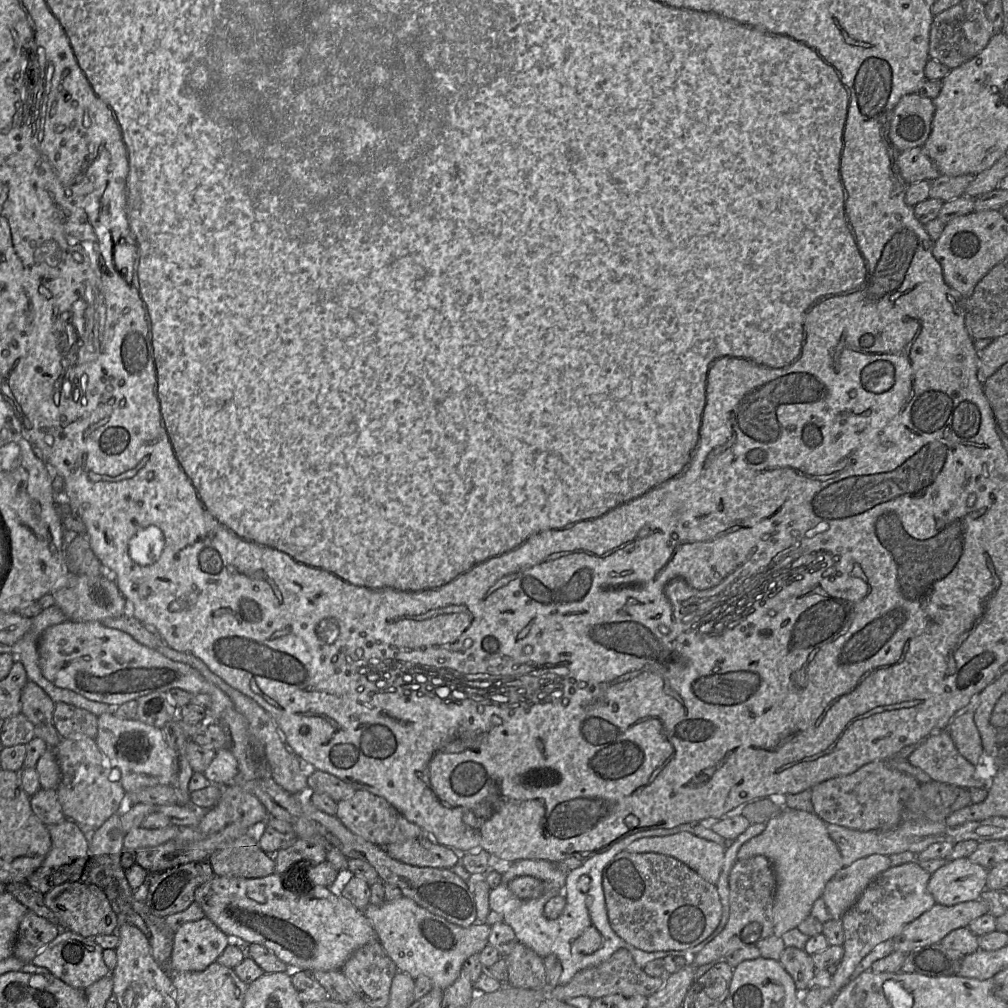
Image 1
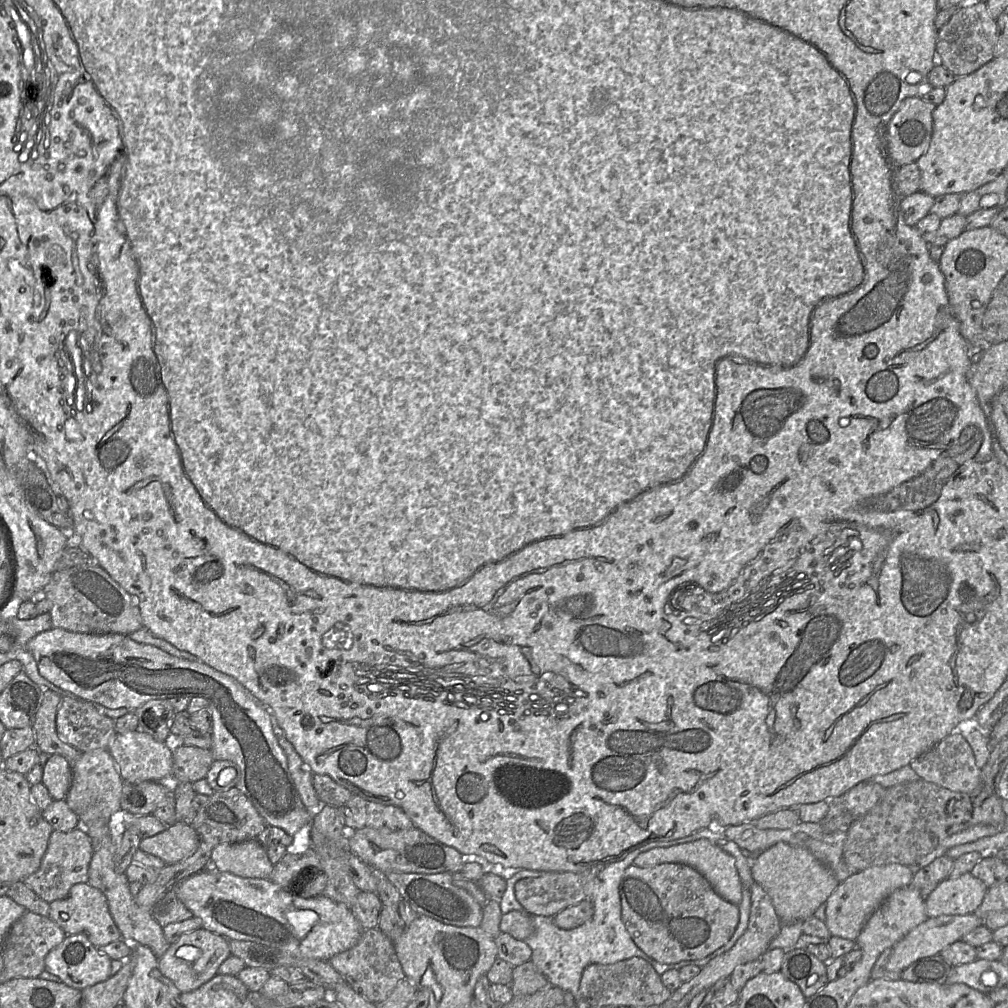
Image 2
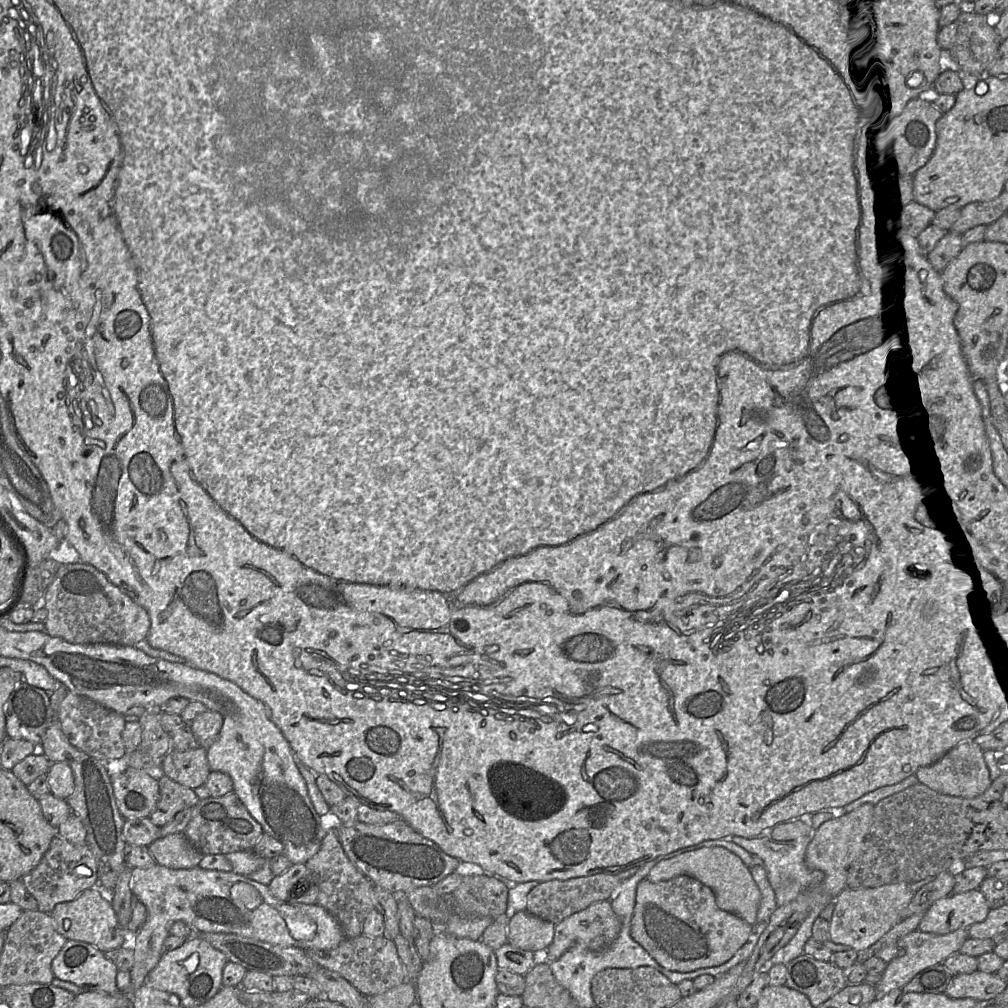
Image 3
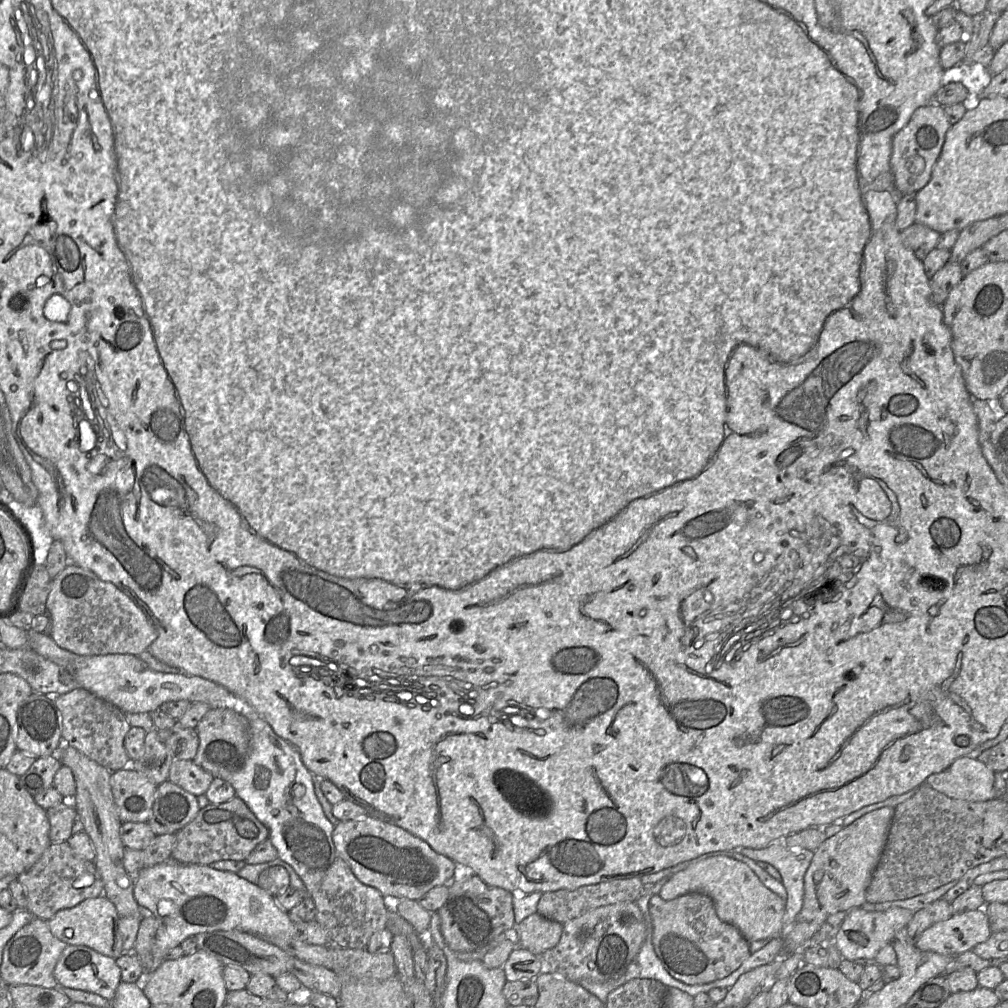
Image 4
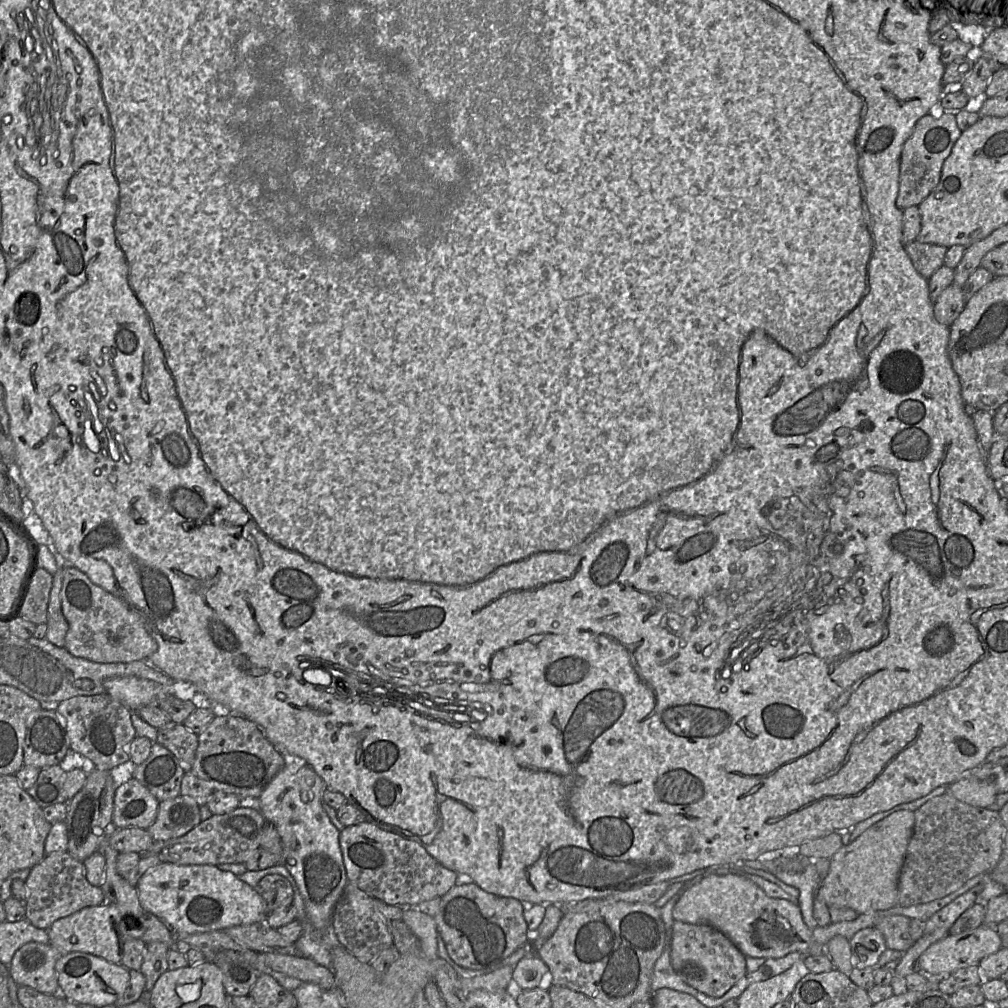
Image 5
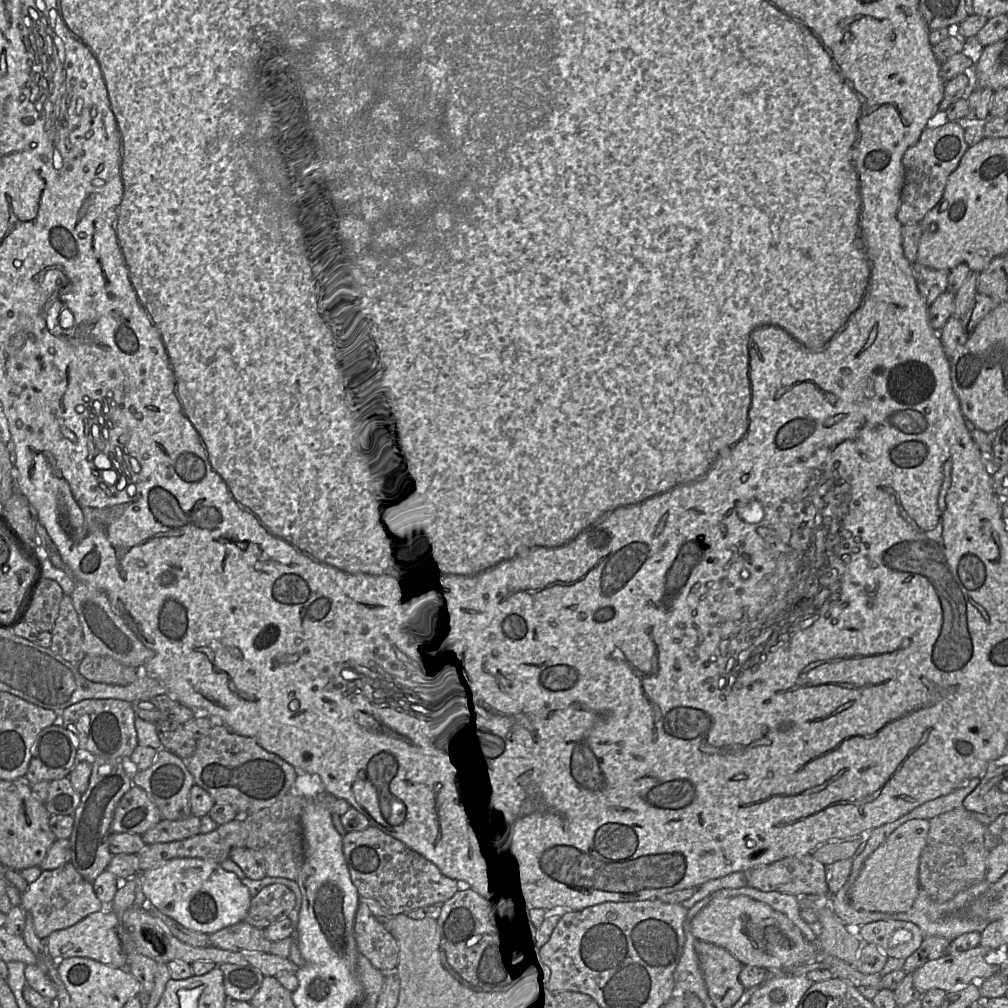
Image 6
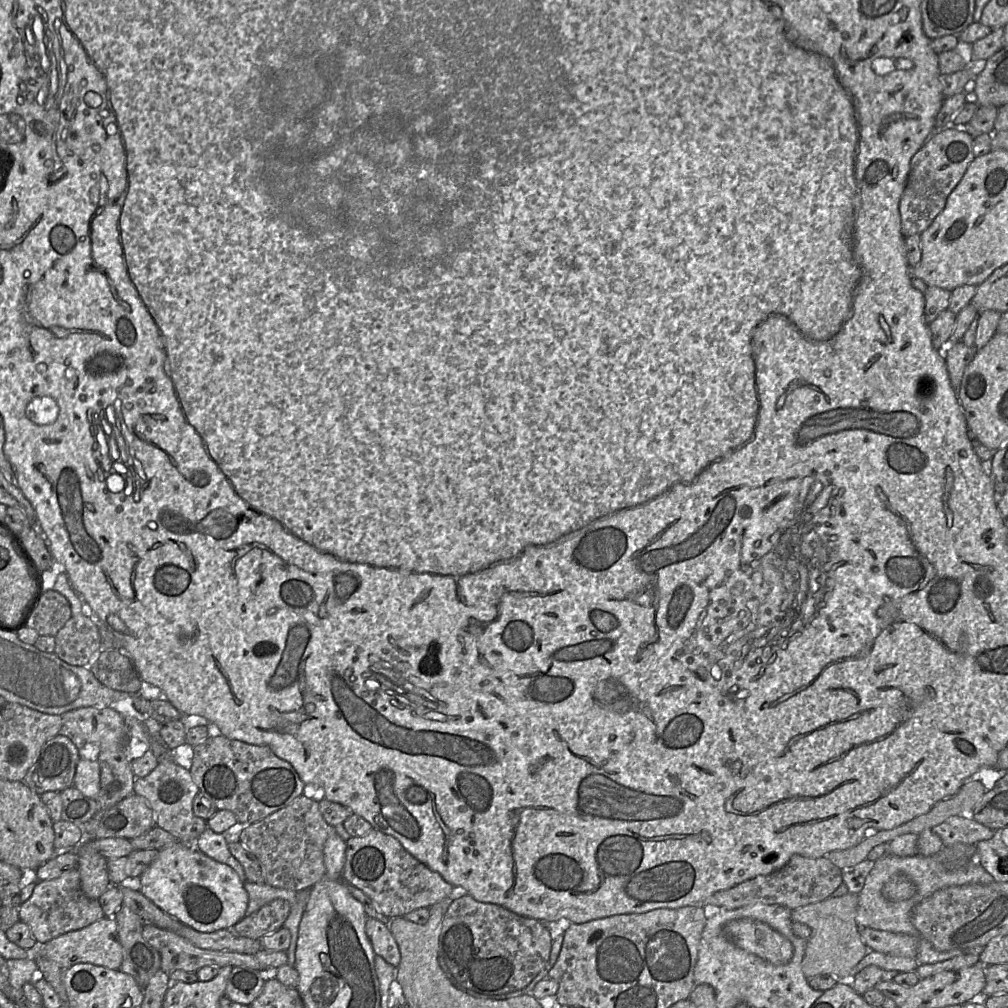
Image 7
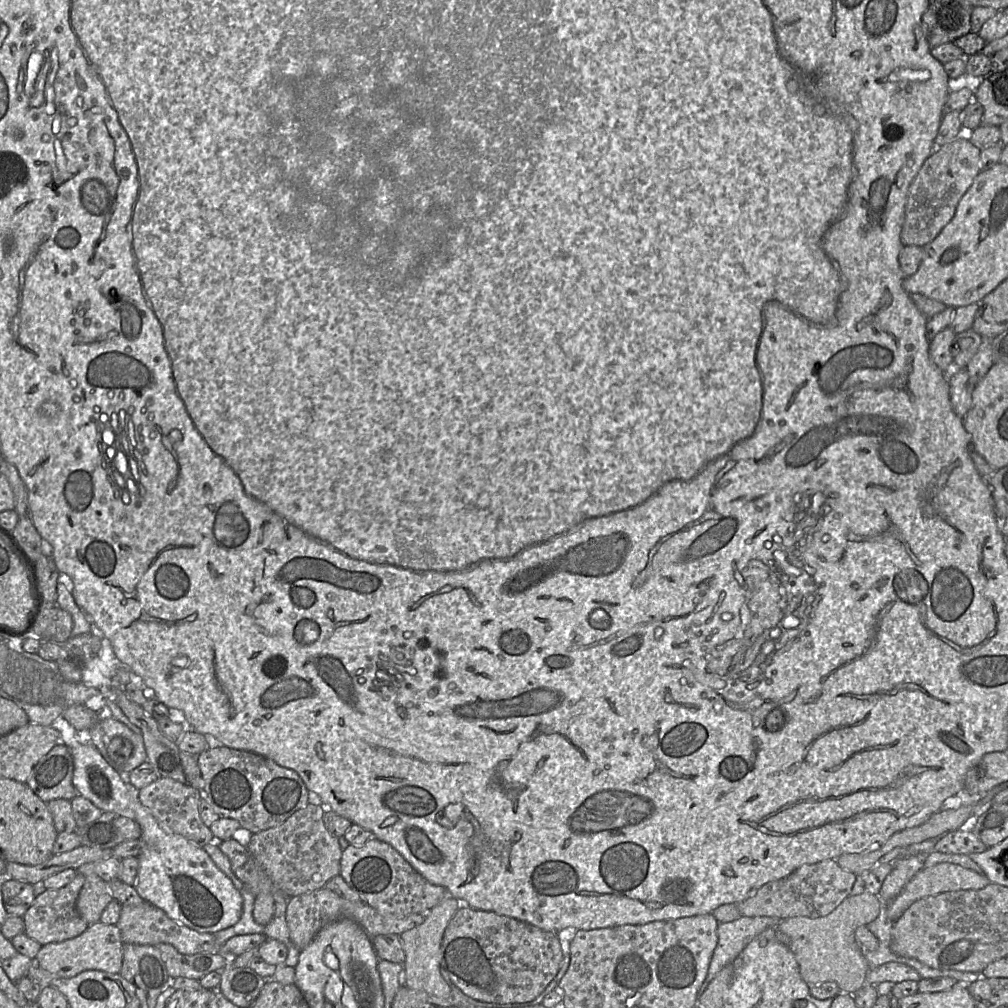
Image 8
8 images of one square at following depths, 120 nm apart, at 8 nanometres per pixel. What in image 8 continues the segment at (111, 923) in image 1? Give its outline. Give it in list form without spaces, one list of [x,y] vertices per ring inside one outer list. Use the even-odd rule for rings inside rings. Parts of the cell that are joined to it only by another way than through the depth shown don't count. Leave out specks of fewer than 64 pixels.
[[[100,921],[89,925],[77,937],[42,945],[35,961],[40,968],[59,978],[71,978],[87,970],[118,974],[123,963],[123,945],[118,926],[103,924]]]

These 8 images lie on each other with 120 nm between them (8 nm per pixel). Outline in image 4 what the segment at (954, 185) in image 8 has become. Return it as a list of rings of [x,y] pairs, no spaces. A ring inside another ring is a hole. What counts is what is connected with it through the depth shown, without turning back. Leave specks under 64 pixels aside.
[[[929,103],[917,108],[909,122],[895,134],[890,165],[896,188],[901,195],[916,194],[928,184],[951,125],[944,108],[936,103]]]

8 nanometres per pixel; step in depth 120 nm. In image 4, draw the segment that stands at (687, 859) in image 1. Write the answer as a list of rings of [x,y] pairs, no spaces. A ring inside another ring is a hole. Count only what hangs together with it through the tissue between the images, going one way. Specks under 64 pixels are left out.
[[[702,855],[684,864],[687,864],[685,868],[667,877],[658,894],[662,899],[672,900],[691,892],[703,893],[712,899],[719,918],[735,926],[749,942],[784,937],[785,900],[764,886],[743,862],[727,855]]]

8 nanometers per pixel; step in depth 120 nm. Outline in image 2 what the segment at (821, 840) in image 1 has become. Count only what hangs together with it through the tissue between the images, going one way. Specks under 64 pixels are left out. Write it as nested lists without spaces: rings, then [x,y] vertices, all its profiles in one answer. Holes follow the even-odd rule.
[[[784,842],[761,852],[751,870],[755,882],[770,896],[783,924],[804,921],[814,915],[839,883],[831,870],[808,849]]]

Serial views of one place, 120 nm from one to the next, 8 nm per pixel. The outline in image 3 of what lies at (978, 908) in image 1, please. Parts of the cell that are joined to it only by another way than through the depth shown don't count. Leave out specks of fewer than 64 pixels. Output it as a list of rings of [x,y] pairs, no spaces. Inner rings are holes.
[[[916,929],[899,938],[896,942],[898,954],[887,963],[886,969],[875,985],[876,996],[883,996],[894,989],[903,989],[921,970],[934,964],[943,963],[950,955],[961,950],[968,937],[968,930],[958,929],[948,934],[934,934]]]

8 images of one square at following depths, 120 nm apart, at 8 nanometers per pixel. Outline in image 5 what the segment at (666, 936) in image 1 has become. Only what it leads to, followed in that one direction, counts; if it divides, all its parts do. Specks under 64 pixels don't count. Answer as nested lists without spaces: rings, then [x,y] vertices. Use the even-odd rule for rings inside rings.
[[[674,920],[669,931],[671,965],[689,986],[713,998],[725,995],[747,974],[746,956],[722,932],[707,924]]]

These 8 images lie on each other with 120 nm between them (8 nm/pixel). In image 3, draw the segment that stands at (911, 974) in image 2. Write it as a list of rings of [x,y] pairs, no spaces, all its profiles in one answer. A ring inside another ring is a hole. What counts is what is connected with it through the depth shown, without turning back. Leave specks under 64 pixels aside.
[[[938,963],[918,972],[903,989],[916,993],[945,993],[951,978],[944,963]]]

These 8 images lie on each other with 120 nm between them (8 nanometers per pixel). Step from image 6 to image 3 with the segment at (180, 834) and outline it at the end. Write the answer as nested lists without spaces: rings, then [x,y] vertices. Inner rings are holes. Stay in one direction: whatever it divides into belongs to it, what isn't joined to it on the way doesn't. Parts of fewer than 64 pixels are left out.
[[[158,775],[159,799],[149,819],[159,828],[168,824],[174,816],[185,808],[193,808],[200,799],[195,792],[174,782],[164,775]]]

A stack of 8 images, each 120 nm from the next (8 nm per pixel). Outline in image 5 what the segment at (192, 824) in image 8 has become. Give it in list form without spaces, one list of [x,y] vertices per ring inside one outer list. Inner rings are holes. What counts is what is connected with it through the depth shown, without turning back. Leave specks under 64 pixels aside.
[[[153,743],[148,758],[138,765],[133,778],[159,801],[180,795],[182,777],[187,769],[169,750]]]

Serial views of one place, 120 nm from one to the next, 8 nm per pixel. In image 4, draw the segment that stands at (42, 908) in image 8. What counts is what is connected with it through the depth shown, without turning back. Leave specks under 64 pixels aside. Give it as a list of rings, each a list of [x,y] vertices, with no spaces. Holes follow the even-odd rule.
[[[68,842],[51,844],[39,861],[19,875],[28,895],[26,910],[34,917],[49,921],[59,910],[103,895],[103,884],[94,862],[75,855]]]

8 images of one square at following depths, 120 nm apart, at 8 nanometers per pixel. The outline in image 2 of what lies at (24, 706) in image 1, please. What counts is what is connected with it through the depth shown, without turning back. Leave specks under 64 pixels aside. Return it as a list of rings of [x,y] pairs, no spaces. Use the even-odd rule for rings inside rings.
[[[43,689],[42,702],[32,727],[35,733],[35,747],[41,754],[61,755],[72,766],[81,752],[63,741],[57,733],[56,714],[62,697],[49,689]]]

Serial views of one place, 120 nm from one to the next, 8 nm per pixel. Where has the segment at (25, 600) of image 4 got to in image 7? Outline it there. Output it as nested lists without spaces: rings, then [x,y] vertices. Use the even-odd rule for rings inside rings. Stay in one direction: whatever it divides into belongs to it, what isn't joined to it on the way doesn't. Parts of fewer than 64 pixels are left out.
[[[47,590],[43,592],[27,626],[39,636],[55,637],[71,616],[69,601],[55,590]]]

